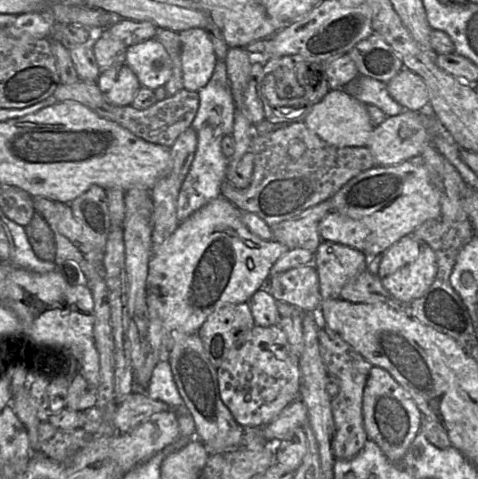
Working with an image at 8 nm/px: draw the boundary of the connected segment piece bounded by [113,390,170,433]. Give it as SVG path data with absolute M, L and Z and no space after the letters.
M135 390L117 400L113 424L117 433L128 433L152 415L169 409L166 403L151 399L145 391Z

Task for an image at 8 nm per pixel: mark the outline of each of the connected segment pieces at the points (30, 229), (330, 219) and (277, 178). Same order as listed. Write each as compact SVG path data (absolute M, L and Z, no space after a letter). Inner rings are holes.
M35 212L25 230L35 255L42 261L54 262L56 258L55 237L46 220Z
M330 211L318 225L321 240L339 243L363 252L369 229L360 221Z
M304 122L289 123L265 135L253 131L250 151L254 154L254 162L249 186L238 189L224 181L220 194L239 210L256 214L269 227L331 199L350 179L376 166L366 146L332 146L312 132ZM293 141L301 141L305 145L305 152L299 159L293 159L288 154L288 146Z

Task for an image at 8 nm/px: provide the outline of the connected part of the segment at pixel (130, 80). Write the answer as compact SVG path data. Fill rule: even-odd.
M125 63L103 69L96 83L107 102L115 106L131 105L141 88L137 76Z

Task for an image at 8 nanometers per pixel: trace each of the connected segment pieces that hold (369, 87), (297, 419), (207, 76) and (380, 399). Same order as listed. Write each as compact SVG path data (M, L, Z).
M358 75L343 90L366 105L374 105L387 116L400 114L404 108L387 90L387 84L367 76Z
M297 399L285 407L279 415L262 429L262 436L266 441L276 442L291 430L303 426L308 421L308 410L305 404Z
M191 28L179 32L183 88L199 91L207 85L213 75L217 58L213 44L202 28Z
M381 367L370 369L363 391L362 414L368 439L374 441L389 460L399 462L420 431L422 413L406 391Z

